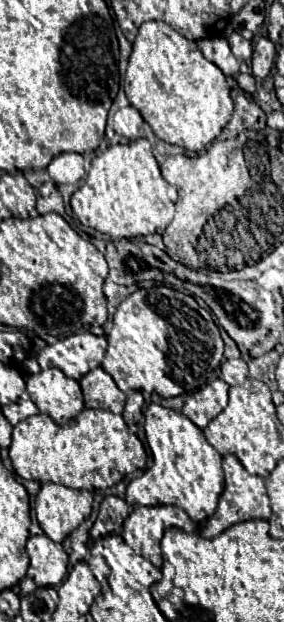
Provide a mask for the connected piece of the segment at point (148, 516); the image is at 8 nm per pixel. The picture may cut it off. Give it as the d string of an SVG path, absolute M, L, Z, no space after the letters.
M136 506L124 520L124 542L146 558L156 568L162 566L160 540L166 528L182 528L194 532L194 522L188 514L176 506Z

